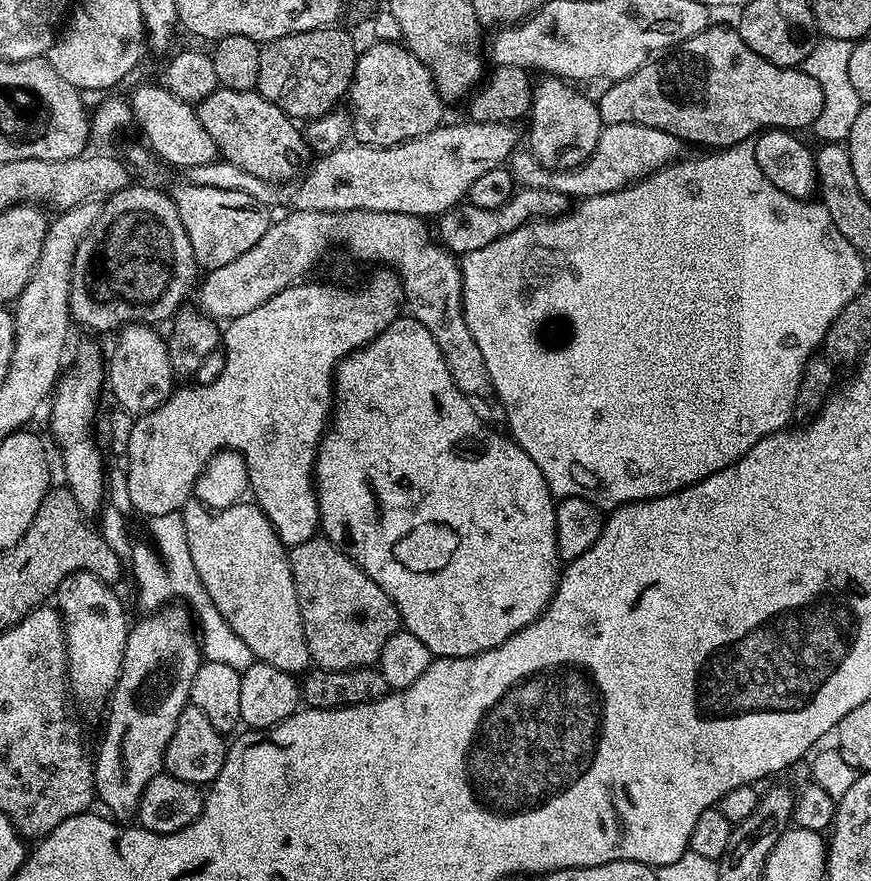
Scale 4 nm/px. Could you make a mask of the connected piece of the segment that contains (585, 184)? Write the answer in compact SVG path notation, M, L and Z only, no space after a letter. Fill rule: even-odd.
M618 122L604 125L602 134L598 134L598 144L594 146L594 152L577 168L546 170L530 150L517 150L512 154L510 171L517 185L525 188L549 188L566 194L569 198L587 198L610 194L614 190L622 190L629 184L646 179L651 172L681 159L680 148L682 142L674 134L666 134L666 130Z

